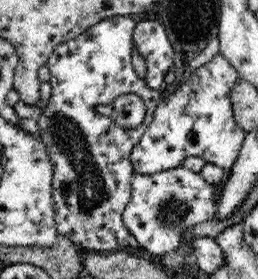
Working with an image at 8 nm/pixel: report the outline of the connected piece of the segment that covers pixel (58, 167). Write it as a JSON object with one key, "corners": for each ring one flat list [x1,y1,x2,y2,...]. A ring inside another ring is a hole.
{"corners":[[130,16,108,17,52,52,47,61,52,95,37,120,39,138,46,146,51,160,55,162,52,199,55,205,57,232,70,238,80,249,85,248,98,253,132,248,131,233,122,221,124,207,132,197,130,183,135,173,130,155,148,125,152,123,156,107,164,99,158,90,149,88,133,68,131,61,132,51,135,48,132,35,136,29,135,23,136,21],[124,94,139,95,146,105,145,118,136,129,118,127,110,117,102,116,95,111,97,106,110,105,114,103,116,97]]}

